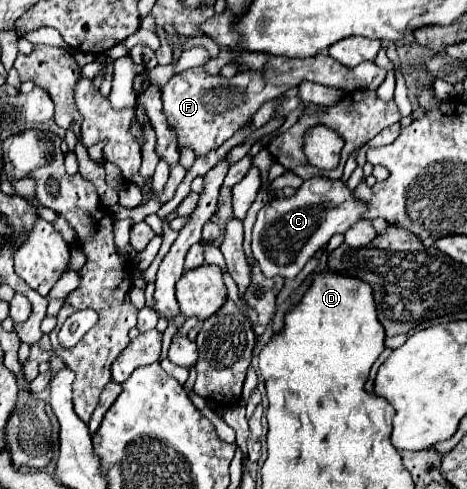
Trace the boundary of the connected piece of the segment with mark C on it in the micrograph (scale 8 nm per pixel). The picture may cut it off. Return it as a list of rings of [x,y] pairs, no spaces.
[[[327,177],[303,181],[303,185],[291,197],[277,195],[259,209],[253,225],[253,255],[259,261],[261,271],[267,277],[281,275],[285,279],[293,279],[315,255],[315,251],[327,245],[335,233],[345,233],[351,225],[361,221],[367,213],[367,207],[369,203],[357,199],[347,183]]]

